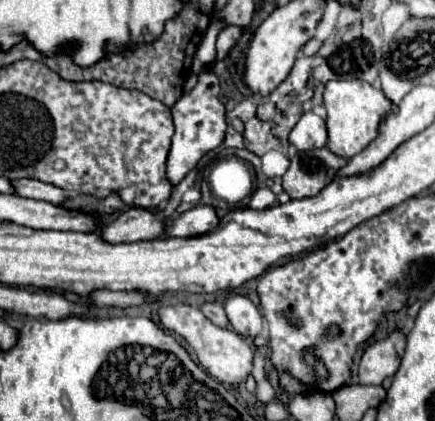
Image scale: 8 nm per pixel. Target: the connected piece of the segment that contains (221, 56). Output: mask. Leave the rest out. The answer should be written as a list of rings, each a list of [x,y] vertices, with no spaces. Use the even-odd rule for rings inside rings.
[[[225,26],[219,32],[219,36],[217,36],[217,60],[225,60],[229,56],[229,52],[233,50],[233,46],[241,38],[241,34],[243,34],[243,28],[239,28],[239,26]]]

